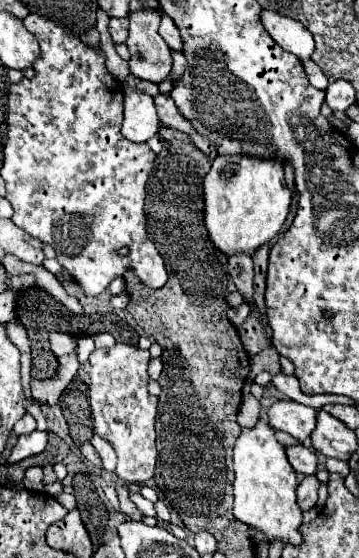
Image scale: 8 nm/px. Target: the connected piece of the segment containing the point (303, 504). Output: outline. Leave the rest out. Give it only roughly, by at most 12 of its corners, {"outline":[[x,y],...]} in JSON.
{"outline":[[305,476],[297,486],[297,504],[309,510],[317,502],[319,480]]}

